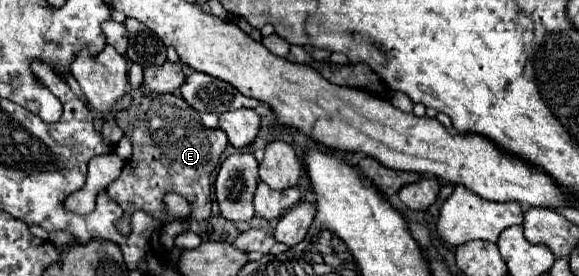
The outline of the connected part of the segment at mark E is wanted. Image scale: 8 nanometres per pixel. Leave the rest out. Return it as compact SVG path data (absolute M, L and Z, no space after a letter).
M142 85L132 91L132 103L118 115L116 123L130 139L134 153L124 163L120 177L108 185L108 197L116 201L128 215L140 209L162 223L170 223L176 219L168 215L164 195L178 193L190 203L188 219L208 219L210 173L218 165L220 155L228 145L226 133L222 129L204 127L198 111L194 111L194 107L190 107L180 95L146 95Z

